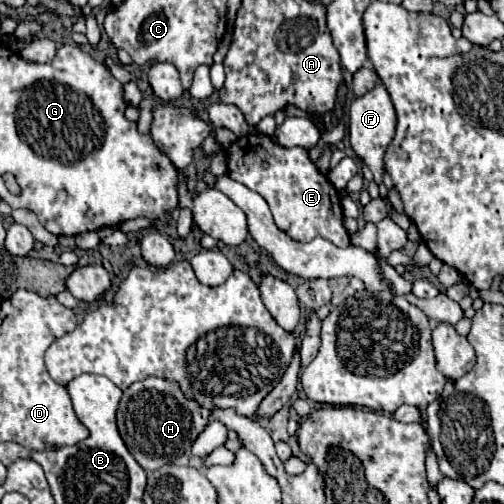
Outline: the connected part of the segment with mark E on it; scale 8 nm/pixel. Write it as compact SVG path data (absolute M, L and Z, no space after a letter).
M252 131L246 133L242 137L238 137L228 149L228 177L246 185L250 191L258 193L260 197L266 199L274 223L280 231L284 231L286 235L290 235L296 241L312 241L314 237L324 237L328 241L332 241L338 247L348 247L350 245L350 235L344 227L344 215L342 215L342 207L340 207L340 193L330 185L330 181L318 171L318 167L314 165L314 161L308 155L308 149L304 147L282 147L274 137Z

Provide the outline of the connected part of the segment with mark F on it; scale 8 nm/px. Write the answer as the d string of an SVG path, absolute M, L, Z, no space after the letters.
M378 81L374 89L370 89L364 97L354 99L354 103L350 105L350 123L348 123L348 137L350 137L350 145L356 153L356 157L360 157L374 173L374 181L378 181L378 185L382 183L382 155L384 149L390 145L392 137L394 137L394 129L396 129L396 113L394 113L394 105L390 101L388 91L382 87L382 83Z

